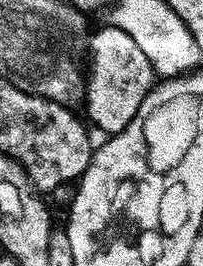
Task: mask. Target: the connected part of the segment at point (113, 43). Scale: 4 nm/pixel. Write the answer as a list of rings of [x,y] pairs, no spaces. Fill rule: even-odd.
[[[105,26],[92,36],[92,52],[94,48],[94,65],[88,68],[88,89],[86,103],[95,124],[104,134],[122,132],[136,118],[136,110],[140,110],[140,102],[149,94],[156,83],[156,73],[152,62],[144,55],[144,50],[128,38],[119,28]]]

